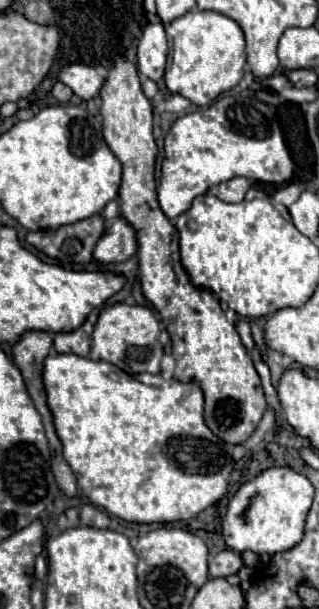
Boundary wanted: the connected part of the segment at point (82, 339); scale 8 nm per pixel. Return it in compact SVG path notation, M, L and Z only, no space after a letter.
M86 320L76 330L54 334L54 348L60 354L72 352L72 354L78 354L78 356L88 356L88 352L90 352L90 336L92 336L92 324Z

